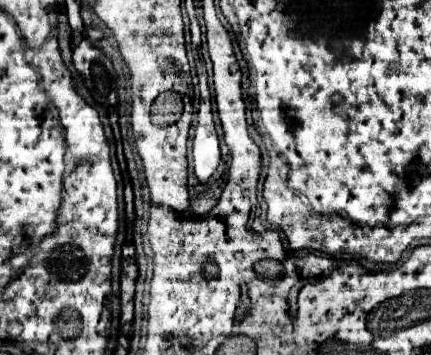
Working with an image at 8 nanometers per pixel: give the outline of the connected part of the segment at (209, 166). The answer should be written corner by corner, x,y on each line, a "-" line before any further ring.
203,61
197,63
197,77
199,77
199,89
201,89
201,107
199,107
199,123
195,127
195,139
193,139
193,165
195,165
197,179
205,183
215,173
221,161
221,155
219,155
219,137
215,131
213,113
211,113
207,71
203,67

